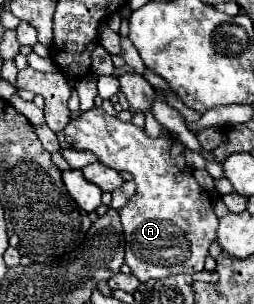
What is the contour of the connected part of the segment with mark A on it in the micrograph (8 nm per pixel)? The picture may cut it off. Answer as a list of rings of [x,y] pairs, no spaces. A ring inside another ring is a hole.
[[[93,107],[71,119],[65,127],[65,135],[77,141],[77,149],[95,153],[103,167],[129,171],[133,175],[137,191],[129,203],[119,209],[119,217],[127,245],[125,263],[139,281],[145,283],[149,279],[203,271],[205,255],[215,239],[217,217],[207,191],[199,187],[191,167],[187,167],[185,179],[185,145],[177,137],[167,133],[159,139],[147,139],[143,129],[107,115],[101,107]]]

